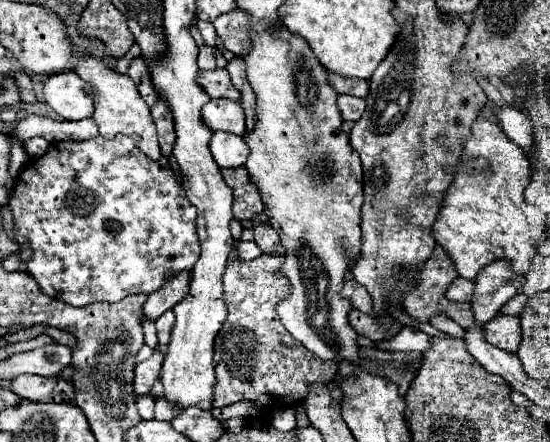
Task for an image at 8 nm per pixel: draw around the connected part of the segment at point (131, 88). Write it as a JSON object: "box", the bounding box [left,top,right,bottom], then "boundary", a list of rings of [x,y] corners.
{"box":[74,51,160,159],"boundary":[[[82,51],[82,55],[78,55],[78,63],[74,67],[74,73],[78,73],[80,79],[90,87],[90,93],[94,97],[94,115],[92,117],[100,129],[100,135],[106,139],[112,139],[118,133],[138,135],[140,137],[138,147],[150,159],[158,159],[160,147],[156,141],[156,129],[154,129],[154,121],[150,115],[150,107],[140,97],[136,83],[128,75],[120,75],[112,67],[108,67],[104,57],[88,53],[88,51]]]}

